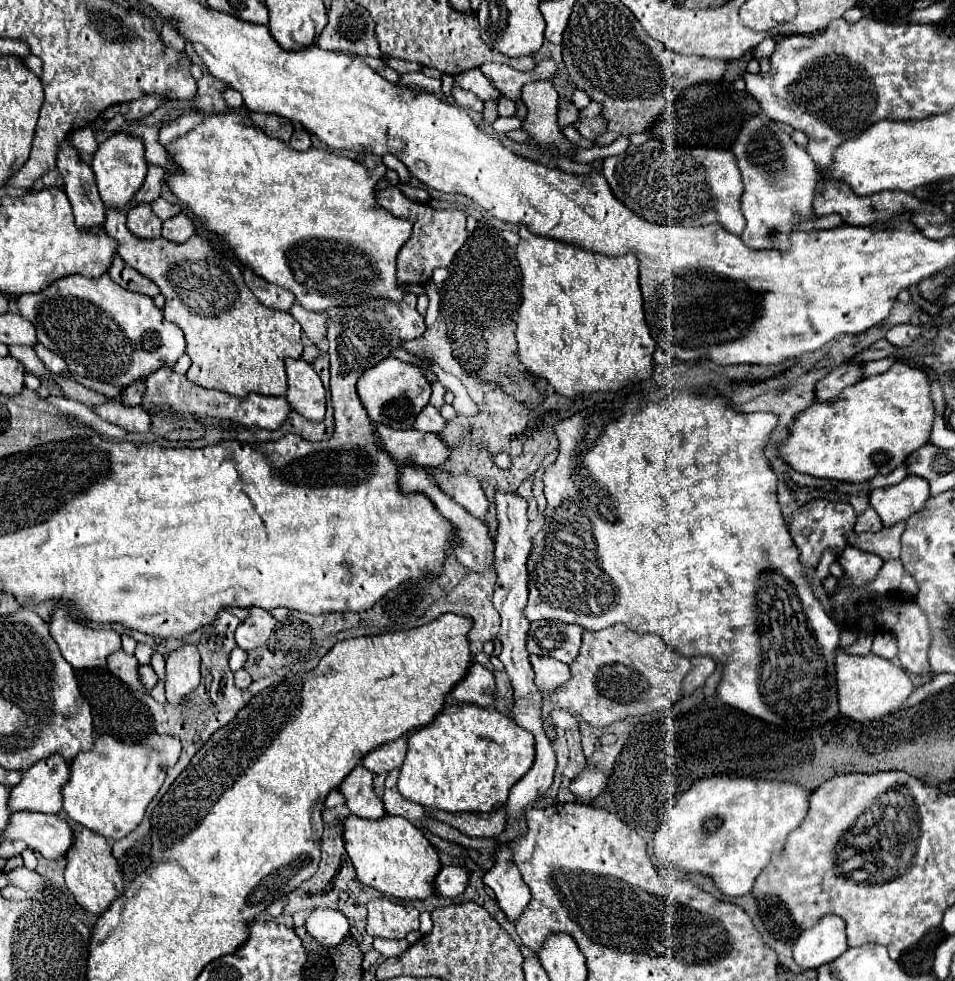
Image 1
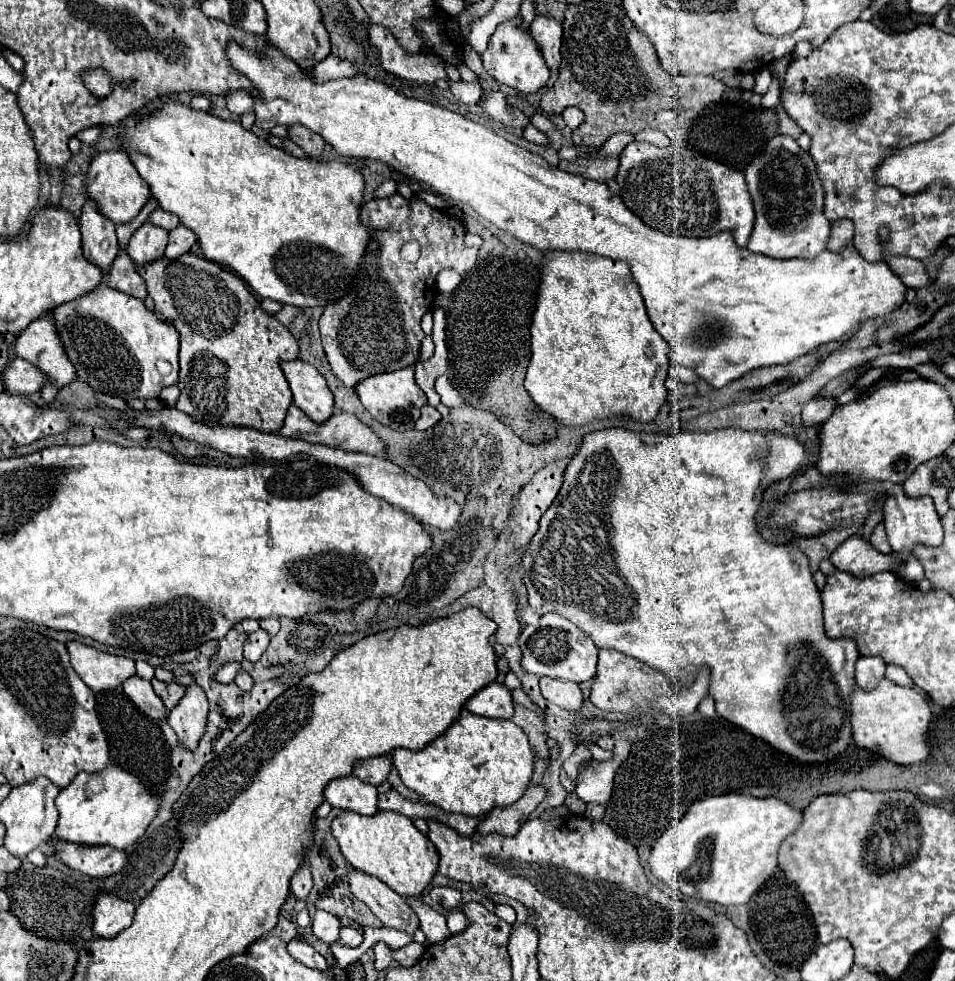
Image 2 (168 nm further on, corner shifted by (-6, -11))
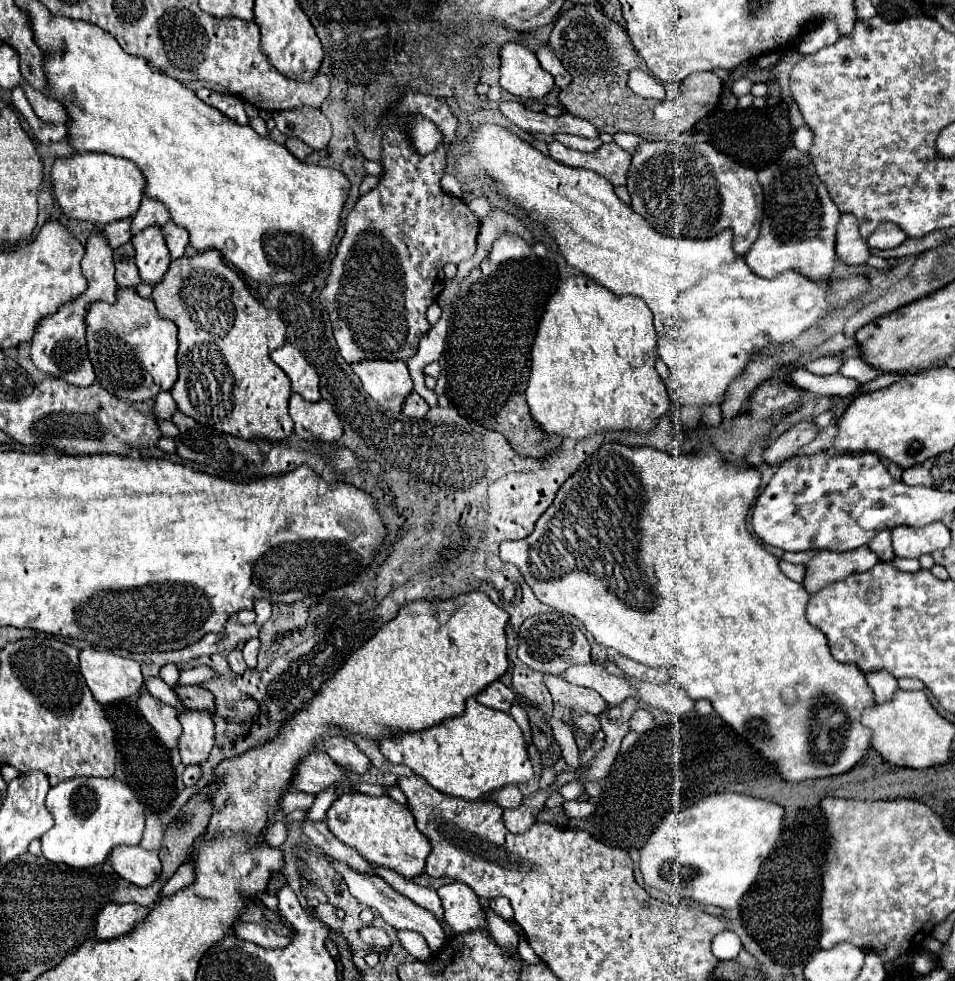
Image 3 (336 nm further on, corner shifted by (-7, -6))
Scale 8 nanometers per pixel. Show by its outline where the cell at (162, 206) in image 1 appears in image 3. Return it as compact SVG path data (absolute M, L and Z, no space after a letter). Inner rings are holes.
M144 197L138 213L132 217L132 233L138 233L150 225L166 225L170 221L170 211L166 209L164 203L156 199Z

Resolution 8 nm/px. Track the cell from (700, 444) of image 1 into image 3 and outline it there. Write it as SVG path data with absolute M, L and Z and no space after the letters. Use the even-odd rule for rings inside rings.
M704 439L694 453L686 453L686 455L680 455L680 457L670 455L670 453L664 453L664 451L658 451L658 449L654 449L654 447L628 447L628 445L622 445L622 443L604 443L596 453L592 453L592 455L584 461L584 465L580 465L580 469L578 469L572 477L566 479L566 483L564 483L564 485L560 487L560 491L556 493L554 503L552 503L552 505L544 511L544 515L536 521L536 529L534 529L528 537L524 537L524 539L520 539L520 541L504 541L504 543L500 545L500 559L502 559L502 561L508 561L508 563L514 563L514 565L520 569L522 577L526 579L526 583L530 585L530 589L534 591L534 595L536 595L538 601L542 601L544 605L550 605L550 607L556 609L560 615L572 615L572 617L576 617L576 619L586 627L586 631L592 633L592 637L594 637L596 643L600 643L600 645L606 647L606 649L614 649L618 655L630 657L630 659L634 659L634 661L638 661L638 663L644 663L644 665L648 665L648 667L656 667L656 669L662 669L662 667L664 667L664 669L668 671L668 675L682 685L682 689L688 693L690 699L694 699L694 701L696 701L696 699L708 699L708 701L714 705L716 713L718 713L736 733L740 733L744 739L748 739L768 761L772 761L772 763L778 767L778 771L782 773L782 777L784 777L786 781L804 781L804 779L818 779L818 777L840 775L840 773L846 773L848 769L852 769L852 767L864 757L866 749L870 747L870 735L872 735L872 733L870 733L868 727L864 727L864 725L860 723L860 715L862 715L862 709L866 709L868 705L874 705L872 689L868 689L868 683L866 683L864 673L860 671L860 667L854 665L854 663L840 663L840 661L836 661L836 659L832 657L832 653L830 653L830 647L828 647L828 641L826 641L824 633L822 633L820 629L816 629L814 625L808 623L808 619L806 619L806 605L808 605L808 597L810 597L810 595L808 595L808 591L804 589L804 585L790 581L790 579L780 571L780 565L778 565L780 561L778 561L772 553L768 553L762 545L758 545L758 541L748 533L748 529L746 529L746 515L748 515L750 505L754 503L754 499L758 497L760 479L762 479L762 477L760 477L760 471L754 469L752 465L748 465L748 463L744 463L744 461L736 461L736 463L726 461L726 459L724 459L724 453L718 453L710 439Z

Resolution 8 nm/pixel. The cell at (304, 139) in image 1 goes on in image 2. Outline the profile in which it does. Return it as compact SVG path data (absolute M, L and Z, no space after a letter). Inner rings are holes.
M291 124L287 126L287 138L293 140L297 146L301 146L311 158L319 158L321 152L323 152L323 138L311 130L307 130L305 126L299 126L299 124Z

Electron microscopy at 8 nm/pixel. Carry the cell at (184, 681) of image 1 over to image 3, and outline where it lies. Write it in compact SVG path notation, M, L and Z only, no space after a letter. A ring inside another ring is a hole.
M184 709L178 713L182 735L178 739L184 765L198 765L214 745L214 723L210 711Z

